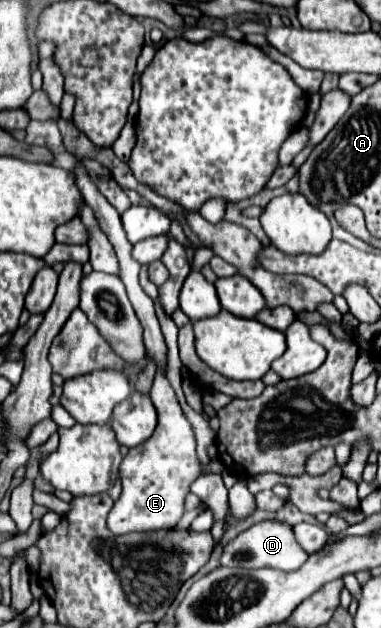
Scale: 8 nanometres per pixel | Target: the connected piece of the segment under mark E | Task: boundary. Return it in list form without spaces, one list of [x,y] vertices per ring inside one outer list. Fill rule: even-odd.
[[[156,373],[150,399],[158,411],[158,429],[150,441],[132,447],[120,465],[122,495],[108,515],[108,529],[112,529],[112,533],[174,527],[184,515],[184,497],[190,491],[190,483],[200,475],[192,427],[178,405],[174,389],[162,373]]]

